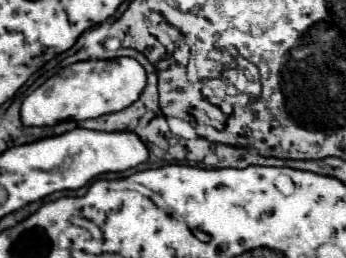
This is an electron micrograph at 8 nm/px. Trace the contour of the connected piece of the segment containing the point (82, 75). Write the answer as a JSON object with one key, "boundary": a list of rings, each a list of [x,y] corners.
{"boundary":[[[129,56],[113,60],[87,60],[75,62],[65,72],[49,78],[43,86],[31,92],[21,104],[21,120],[27,126],[53,126],[55,122],[73,118],[89,120],[95,116],[119,112],[131,106],[147,84],[145,68]]]}

